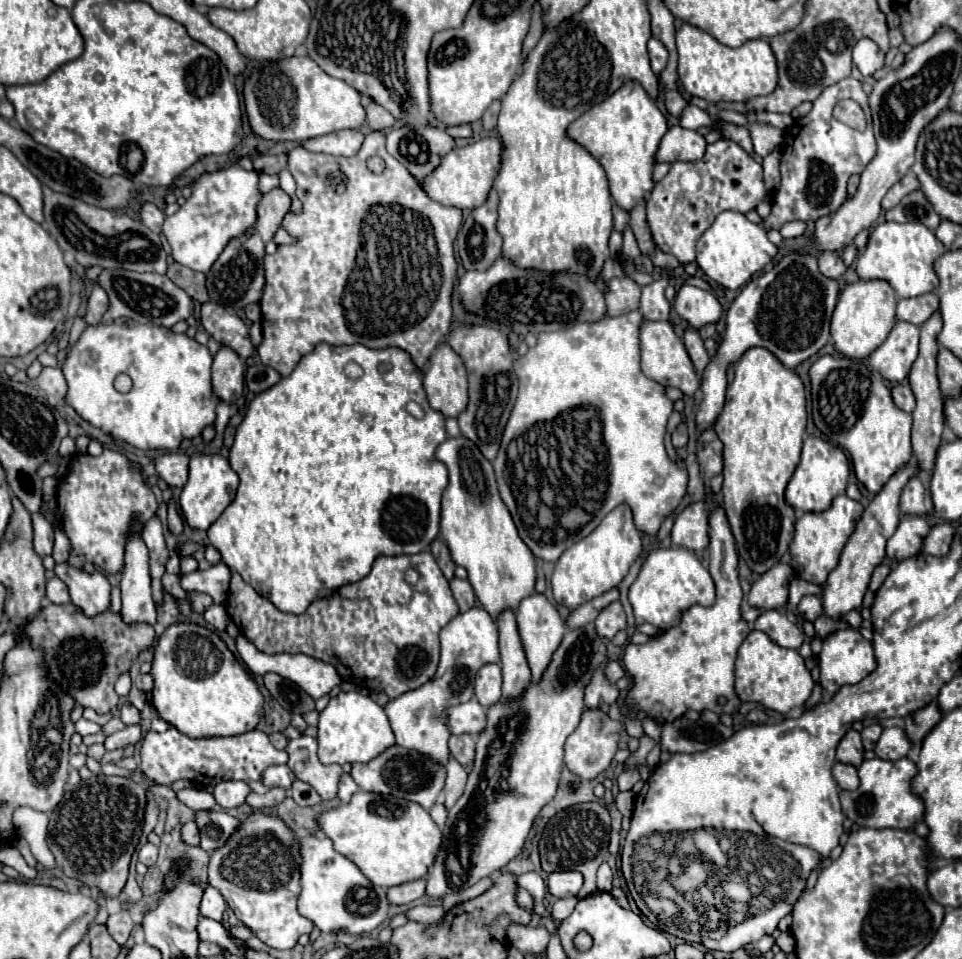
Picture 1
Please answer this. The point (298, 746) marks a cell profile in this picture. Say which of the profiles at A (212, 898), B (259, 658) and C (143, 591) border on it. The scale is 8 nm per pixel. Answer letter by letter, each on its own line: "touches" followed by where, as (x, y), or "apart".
A: apart
B: apart
C: apart

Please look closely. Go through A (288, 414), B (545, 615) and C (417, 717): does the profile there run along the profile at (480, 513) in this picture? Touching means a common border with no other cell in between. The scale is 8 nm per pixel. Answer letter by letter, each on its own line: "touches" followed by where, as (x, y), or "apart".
A: touches (447, 483)
B: touches (522, 600)
C: touches (487, 612)

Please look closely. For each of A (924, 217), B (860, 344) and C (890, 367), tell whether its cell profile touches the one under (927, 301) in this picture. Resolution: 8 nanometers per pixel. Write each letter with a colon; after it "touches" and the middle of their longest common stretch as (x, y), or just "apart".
A: apart
B: touches (895, 309)
C: touches (908, 321)

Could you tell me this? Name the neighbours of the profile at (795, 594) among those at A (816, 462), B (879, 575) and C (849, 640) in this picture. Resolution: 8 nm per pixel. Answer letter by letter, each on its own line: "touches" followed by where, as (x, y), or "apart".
A: apart
B: apart
C: apart

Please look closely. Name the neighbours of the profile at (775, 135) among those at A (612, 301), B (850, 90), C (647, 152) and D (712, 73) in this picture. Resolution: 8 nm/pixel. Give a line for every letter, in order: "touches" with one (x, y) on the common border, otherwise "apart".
A: apart
B: touches (783, 140)
C: apart
D: apart

